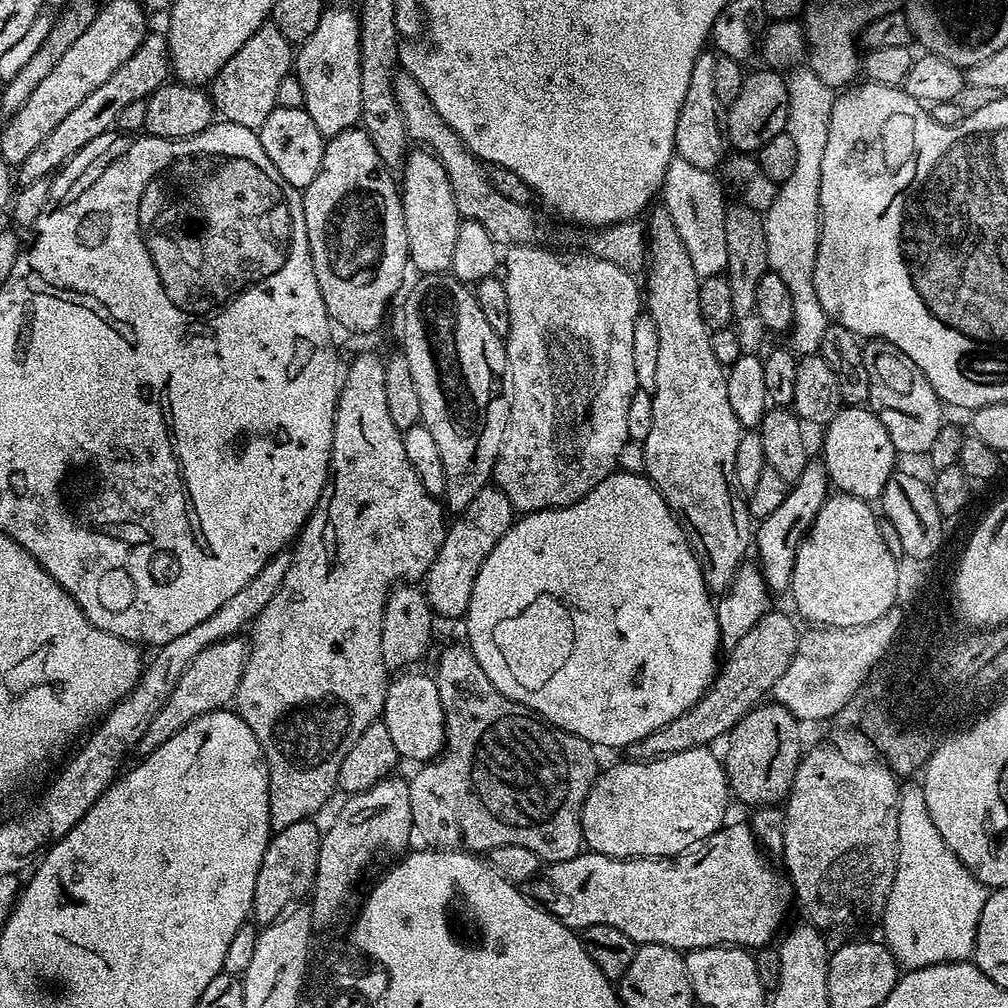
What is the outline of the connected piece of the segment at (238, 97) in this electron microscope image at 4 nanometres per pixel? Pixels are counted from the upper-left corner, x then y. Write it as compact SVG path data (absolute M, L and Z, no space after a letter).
M265 22L258 31L242 43L242 48L222 66L210 85L212 107L221 121L229 120L238 126L259 130L262 122L276 109L278 86L294 68L294 48L278 30L278 26Z

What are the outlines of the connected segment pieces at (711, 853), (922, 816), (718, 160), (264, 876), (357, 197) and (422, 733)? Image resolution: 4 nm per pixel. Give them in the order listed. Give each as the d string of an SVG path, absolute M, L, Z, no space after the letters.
M728 822L719 828L715 834L700 843L699 846L671 858L629 858L627 860L619 860L613 856L603 856L591 850L581 851L580 855L569 860L558 860L549 863L541 871L540 875L531 881L530 889L532 888L532 892L530 891L530 896L544 911L550 913L555 920L560 920L568 928L583 930L590 926L598 926L599 924L614 926L618 930L622 930L622 934L629 936L638 946L641 944L665 944L671 948L679 948L681 950L735 946L737 948L755 950L771 945L777 939L776 931L779 930L780 923L784 920L784 903L787 902L788 896L790 900L789 885L785 883L782 876L782 881L780 881L780 876L772 869L771 862L764 859L768 858L758 847L756 835L752 833L751 827L747 823L731 824L731 822Z
M908 782L900 789L898 802L898 866L894 886L884 903L882 921L884 920L883 943L891 950L893 958L901 969L925 968L931 964L954 964L964 962L973 955L976 947L976 927L978 918L982 918L982 906L986 902L989 889L959 858L946 846L942 834L938 834L938 826L930 818L926 810L923 783Z
M711 51L701 52L690 74L690 86L686 86L686 98L682 98L682 110L678 110L678 126L674 130L675 155L681 160L698 166L698 170L712 172L721 167L725 159L726 132L722 127L722 105L714 94L714 62Z
M315 819L294 822L294 826L286 826L279 829L269 839L262 866L258 870L258 878L254 882L254 902L252 903L252 916L257 925L272 924L285 915L297 902L309 895L312 885L316 882L316 867L318 866L318 850L320 849L320 837L322 835L321 825L316 825Z
M353 126L325 143L322 166L314 182L302 192L306 234L318 290L322 290L322 302L326 302L329 320L352 332L372 332L383 322L388 303L399 290L404 271L410 268L400 190L392 176L378 150L374 150L374 142L370 142L368 133L363 127Z
M404 670L400 676L391 681L386 694L382 722L390 730L397 757L415 762L435 760L444 751L446 737L444 734L444 711L438 686L431 675L424 672Z

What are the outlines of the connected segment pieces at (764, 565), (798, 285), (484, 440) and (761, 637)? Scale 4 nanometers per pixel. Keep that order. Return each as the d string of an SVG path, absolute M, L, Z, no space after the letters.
M809 459L806 470L802 470L802 478L798 478L789 487L782 506L774 510L766 519L759 521L754 532L754 556L758 559L758 567L765 578L768 591L787 593L792 587L792 575L794 574L794 562L800 549L800 543L804 535L810 530L818 510L828 501L830 495L830 481L828 471L824 468L823 459Z
M807 66L793 67L786 79L790 94L786 130L790 138L794 138L798 163L794 165L790 178L779 185L777 196L764 212L764 233L768 244L769 269L782 278L794 301L790 347L797 354L816 354L822 346L822 334L826 334L830 323L830 317L822 310L822 302L818 302L818 294L814 290L814 262L820 241L822 152L826 150L834 92Z
M430 272L419 277L420 281L408 292L404 300L404 345L402 351L410 362L418 398L422 398L423 426L430 430L446 466L446 486L443 499L449 513L458 514L474 502L478 490L489 487L494 476L496 459L508 425L509 397L506 395L508 363L502 337L490 330L476 301L475 291L451 274Z
M767 611L727 653L728 661L719 665L716 678L702 699L686 710L686 714L674 718L674 722L666 722L666 726L654 730L654 734L646 734L646 738L629 744L627 755L633 760L657 760L670 754L682 754L682 750L715 745L719 736L720 739L727 737L733 726L771 693L778 678L786 674L786 666L790 666L794 658L797 643L795 622L784 612Z

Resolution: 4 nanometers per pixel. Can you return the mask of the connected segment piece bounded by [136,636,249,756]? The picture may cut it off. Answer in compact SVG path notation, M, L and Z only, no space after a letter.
M241 637L220 640L214 646L207 647L196 655L187 670L180 676L171 691L166 705L151 719L150 726L139 740L136 750L139 755L153 753L167 739L172 738L178 730L198 719L202 714L219 711L227 707L234 699L238 682L244 673L245 662L248 660L249 645Z

